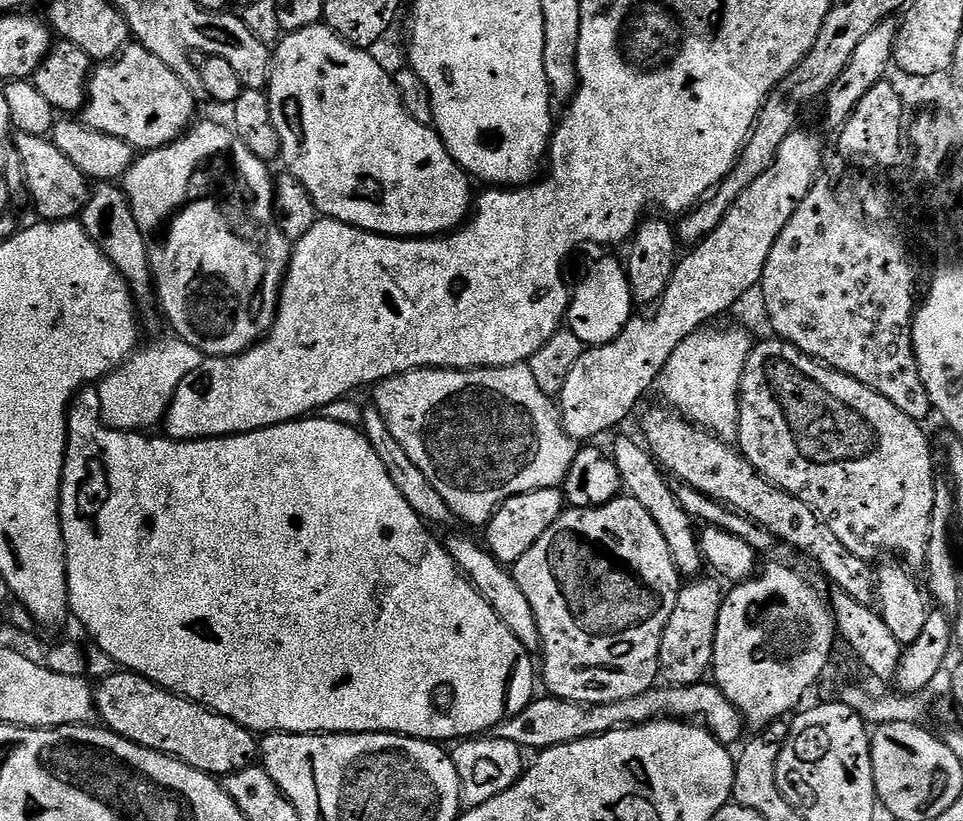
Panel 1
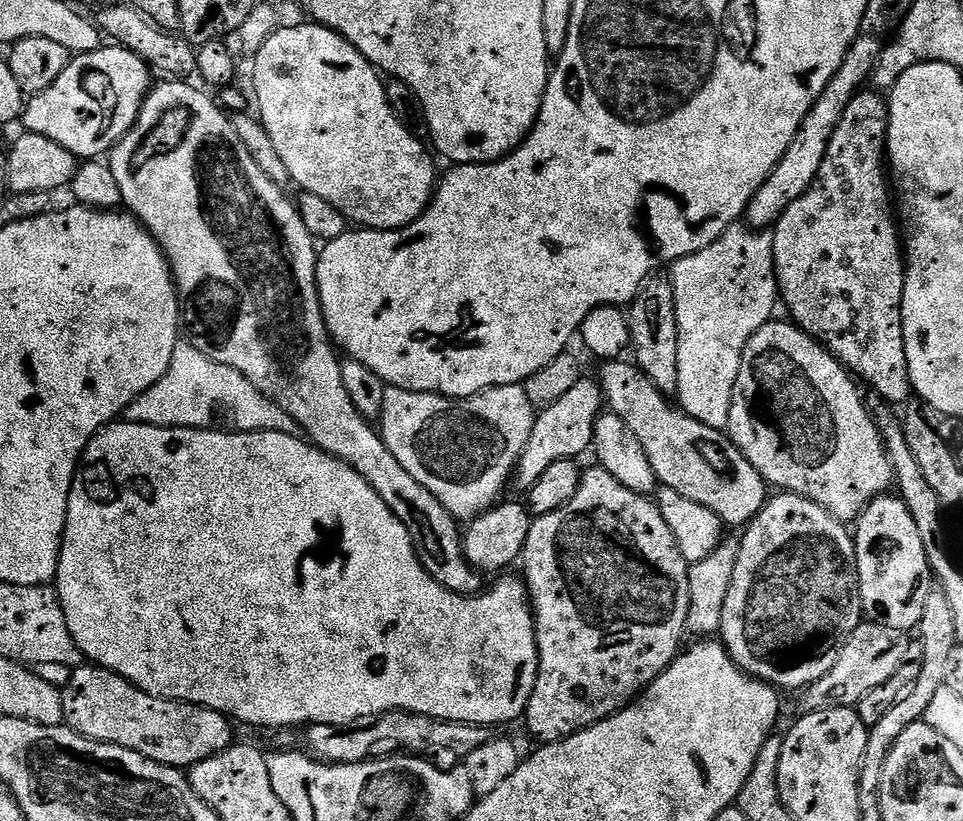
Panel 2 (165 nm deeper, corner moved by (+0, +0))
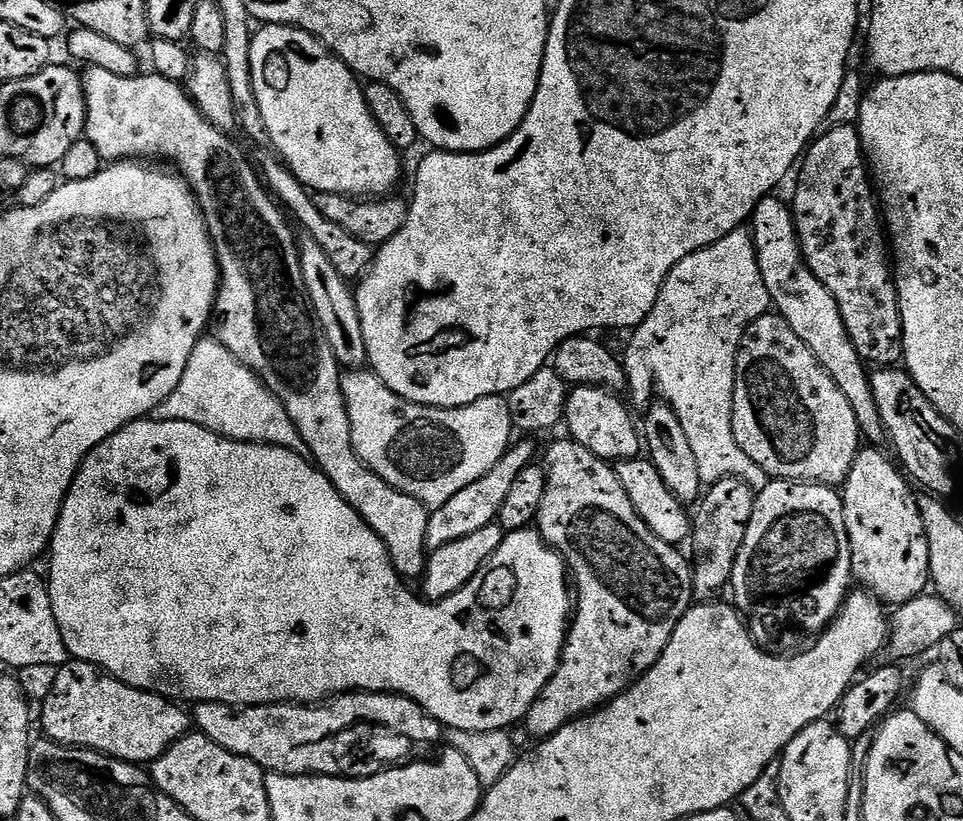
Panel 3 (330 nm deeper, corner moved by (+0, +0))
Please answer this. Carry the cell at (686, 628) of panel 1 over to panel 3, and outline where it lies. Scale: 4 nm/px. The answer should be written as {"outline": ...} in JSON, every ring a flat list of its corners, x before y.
{"outline":[[736,476,715,481,709,488,712,489,703,493,690,524,690,544,696,547,696,564,694,560,692,568,692,594,700,602,715,601,719,597,716,595,731,585,734,562,746,538,748,523,756,505,756,492,745,480,739,480]]}

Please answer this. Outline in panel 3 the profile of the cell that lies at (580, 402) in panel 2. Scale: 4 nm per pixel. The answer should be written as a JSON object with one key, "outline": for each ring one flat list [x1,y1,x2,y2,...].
{"outline":[[524,438,521,440,524,440,521,444,519,442,513,443,504,457,482,479,478,482,470,482,470,486,466,486,466,490,458,490,458,494,454,494,454,498,450,498,450,502,446,502,441,508,431,509,426,537,426,544,429,549,446,546,446,542,458,542,458,538,466,538,466,534,474,534,476,531,482,530,482,526,490,526,497,523,502,510,502,502,506,502,506,494,510,494,510,486,514,486,515,480,518,479,518,474,522,474,522,470,526,470,529,464,537,459,536,448,528,441,531,439]]}

